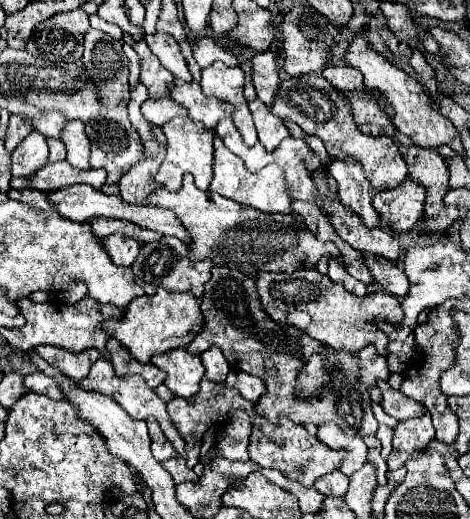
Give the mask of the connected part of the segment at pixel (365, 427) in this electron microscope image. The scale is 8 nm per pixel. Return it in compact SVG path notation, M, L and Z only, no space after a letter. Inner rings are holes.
M214 267L212 281L208 281L202 295L202 309L206 317L204 329L196 335L196 339L186 347L190 353L200 355L208 347L220 347L230 367L236 371L250 373L260 377L266 383L266 393L254 403L254 411L268 419L270 423L278 423L280 417L286 417L294 423L336 423L346 435L368 435L376 433L378 421L372 413L372 399L366 385L360 381L358 373L358 353L336 351L320 341L314 341L304 331L288 325L278 325L268 317L262 307L256 279L240 273L238 269ZM326 351L326 373L330 375L330 383L320 389L320 395L302 397L298 387L298 375L308 357L312 353Z

